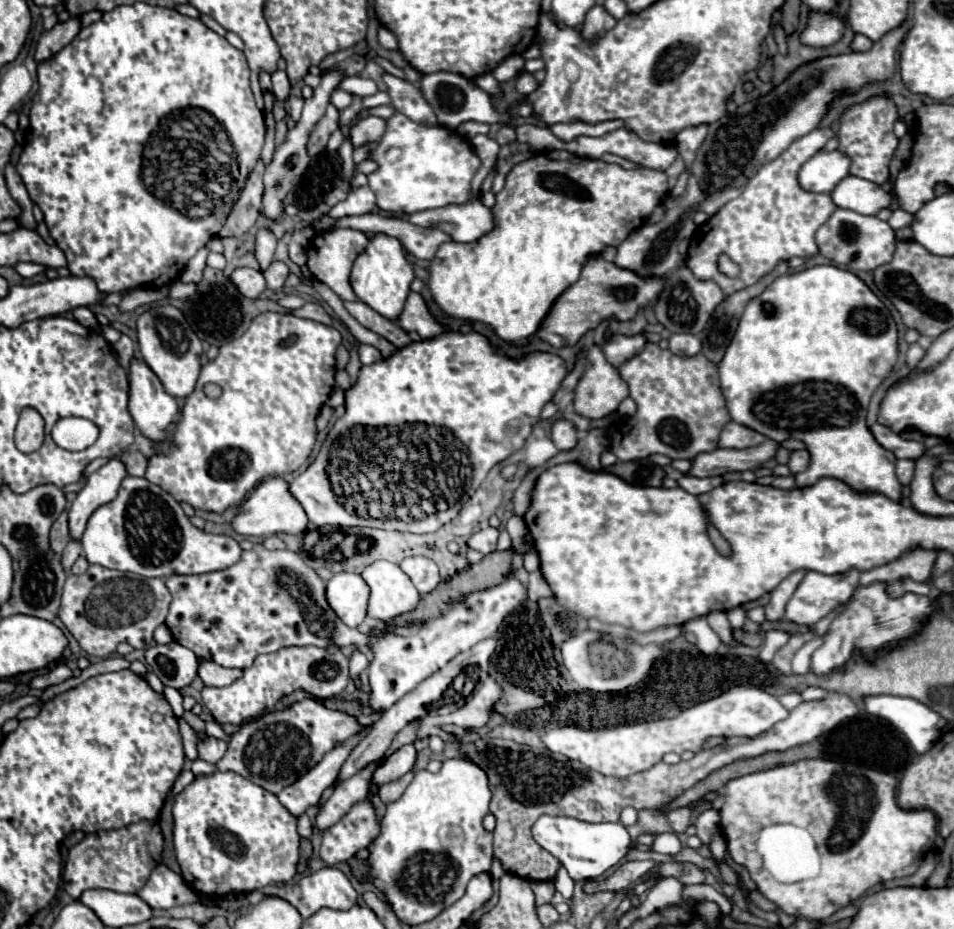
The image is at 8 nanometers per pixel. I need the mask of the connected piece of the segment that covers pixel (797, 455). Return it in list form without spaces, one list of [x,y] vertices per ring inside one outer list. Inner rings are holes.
[[[795,451],[795,453],[791,455],[787,467],[791,469],[793,475],[795,475],[795,473],[801,473],[801,471],[807,469],[807,465],[809,465],[809,457],[811,457],[809,451]]]

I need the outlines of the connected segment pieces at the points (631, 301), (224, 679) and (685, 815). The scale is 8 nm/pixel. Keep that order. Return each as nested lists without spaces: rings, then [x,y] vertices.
[[[597,255],[585,263],[579,281],[575,281],[575,285],[567,287],[555,299],[537,329],[537,337],[553,347],[577,345],[587,331],[595,329],[607,317],[617,317],[619,321],[633,319],[641,307],[649,305],[659,295],[661,287],[663,279],[641,279],[639,275],[633,275],[633,271],[619,269]]]
[[[203,661],[199,665],[199,677],[207,687],[225,687],[229,683],[233,683],[235,679],[239,679],[243,675],[241,669],[229,669],[229,667],[221,667],[213,661]]]
[[[689,807],[673,809],[667,813],[667,817],[669,817],[669,823],[675,833],[685,833],[685,829],[689,827],[689,821],[691,821],[691,809]]]

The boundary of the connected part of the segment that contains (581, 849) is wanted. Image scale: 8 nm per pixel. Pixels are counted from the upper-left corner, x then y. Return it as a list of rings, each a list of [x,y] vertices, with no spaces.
[[[541,815],[533,825],[533,839],[565,865],[573,881],[601,877],[611,865],[619,863],[631,849],[631,837],[621,823],[587,823],[573,817]]]

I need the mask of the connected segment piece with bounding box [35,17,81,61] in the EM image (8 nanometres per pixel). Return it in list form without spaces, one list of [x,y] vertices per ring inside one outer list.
[[[69,17],[67,21],[57,23],[53,29],[45,31],[37,41],[35,61],[49,59],[49,55],[55,55],[57,51],[61,51],[61,47],[69,45],[75,39],[79,29],[81,29],[81,17]]]

